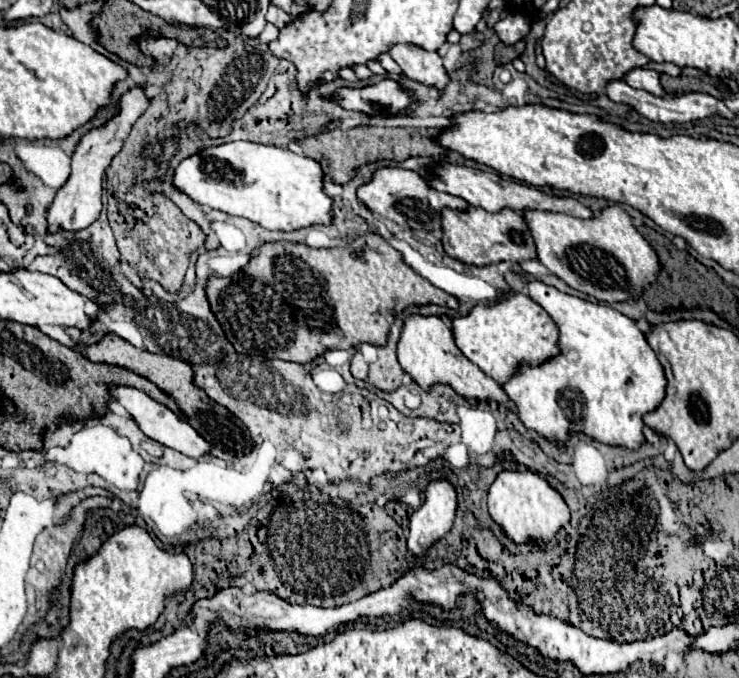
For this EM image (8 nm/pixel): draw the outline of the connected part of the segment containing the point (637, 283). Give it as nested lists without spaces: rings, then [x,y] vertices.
[[[609,205],[591,219],[537,209],[525,211],[523,219],[533,235],[537,259],[569,287],[593,295],[599,301],[615,303],[635,299],[655,279],[655,273],[659,273],[655,251],[619,205]]]

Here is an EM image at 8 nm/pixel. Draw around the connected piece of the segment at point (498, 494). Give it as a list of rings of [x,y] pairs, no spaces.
[[[501,471],[497,473],[495,481],[489,487],[487,497],[489,513],[491,517],[503,527],[507,537],[511,537],[515,543],[527,543],[535,541],[539,545],[549,543],[555,533],[569,523],[569,507],[563,501],[561,493],[549,485],[545,477],[541,477],[535,471]]]

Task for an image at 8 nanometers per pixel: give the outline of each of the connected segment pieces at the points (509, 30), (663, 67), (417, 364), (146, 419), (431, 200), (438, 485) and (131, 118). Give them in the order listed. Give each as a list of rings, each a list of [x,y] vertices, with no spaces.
[[[509,13],[509,17],[505,19],[499,19],[493,29],[499,33],[501,41],[505,43],[515,43],[517,39],[525,37],[527,31],[531,27],[531,21],[527,21],[527,15],[525,13]]]
[[[649,61],[647,67],[655,69],[657,73],[667,73],[667,75],[673,75],[673,77],[681,75],[681,71],[683,71],[683,67],[679,67],[675,63],[655,63],[655,61]]]
[[[413,313],[413,315],[405,317],[401,337],[399,337],[399,343],[397,343],[397,359],[403,367],[403,371],[409,373],[413,377],[413,381],[417,381],[423,389],[429,389],[433,383],[449,383],[465,399],[497,401],[499,405],[505,405],[511,411],[515,411],[509,397],[503,393],[501,385],[497,381],[493,381],[491,377],[487,377],[463,353],[459,353],[453,337],[451,337],[449,325],[437,315],[425,317],[425,315]]]
[[[111,385],[109,387],[109,395],[127,409],[127,413],[135,419],[135,423],[139,425],[139,429],[153,441],[165,445],[165,447],[171,447],[171,449],[177,449],[181,451],[183,455],[189,455],[189,457],[199,457],[199,455],[205,455],[209,453],[209,443],[199,437],[199,433],[195,433],[195,429],[191,429],[191,425],[187,425],[185,421],[181,421],[169,407],[165,407],[163,403],[151,399],[145,391],[139,391],[139,389],[133,389],[133,387],[125,387],[125,385]]]
[[[379,167],[379,169],[375,169],[371,181],[357,189],[357,199],[361,203],[365,203],[371,211],[375,211],[377,215],[387,217],[401,227],[425,229],[425,231],[441,227],[439,209],[443,209],[443,207],[467,209],[469,207],[463,199],[433,189],[415,171],[407,171],[407,169],[399,169],[399,167]]]
[[[443,477],[431,479],[425,487],[425,501],[411,513],[407,547],[413,555],[425,553],[431,543],[443,537],[455,519],[457,491],[455,485]]]
[[[141,85],[131,87],[125,95],[121,95],[117,115],[107,119],[101,127],[89,129],[87,135],[81,137],[81,141],[79,141],[79,145],[77,145],[77,149],[73,153],[73,159],[71,159],[71,177],[57,191],[55,201],[49,207],[47,219],[49,219],[49,229],[51,231],[85,229],[87,225],[91,225],[99,217],[99,213],[101,213],[101,181],[103,181],[103,173],[109,167],[115,153],[119,153],[125,137],[129,135],[129,131],[133,127],[133,123],[149,107],[149,103],[151,101],[145,95],[145,87],[141,87]]]

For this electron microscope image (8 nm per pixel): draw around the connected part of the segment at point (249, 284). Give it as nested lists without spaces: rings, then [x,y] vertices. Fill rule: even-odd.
[[[377,233],[359,235],[345,243],[345,247],[331,249],[313,249],[283,241],[265,243],[251,253],[249,263],[239,275],[209,277],[205,283],[205,295],[215,319],[237,353],[295,363],[309,363],[327,349],[349,349],[361,341],[385,345],[391,313],[401,313],[407,305],[437,303],[451,309],[459,307],[459,301],[453,295],[433,287],[427,279],[407,267],[401,255]]]

